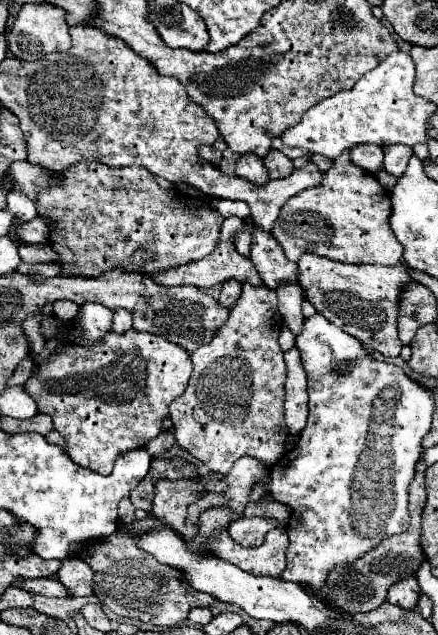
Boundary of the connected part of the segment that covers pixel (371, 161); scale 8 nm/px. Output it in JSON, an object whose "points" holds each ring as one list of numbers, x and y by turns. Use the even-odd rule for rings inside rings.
{"points":[[357,145,357,147,351,147,349,155,357,167,369,173,383,169,383,149,379,145]]}

